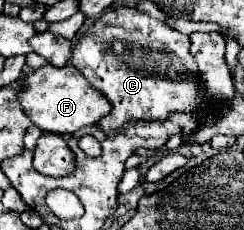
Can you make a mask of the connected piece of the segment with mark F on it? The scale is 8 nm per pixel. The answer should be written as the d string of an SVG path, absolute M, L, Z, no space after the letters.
M44 65L36 69L32 75L26 75L26 89L18 95L22 101L22 109L32 119L34 125L44 129L46 133L74 133L86 125L96 125L102 117L112 111L110 101L92 85L88 85L86 77L74 67L52 67Z

